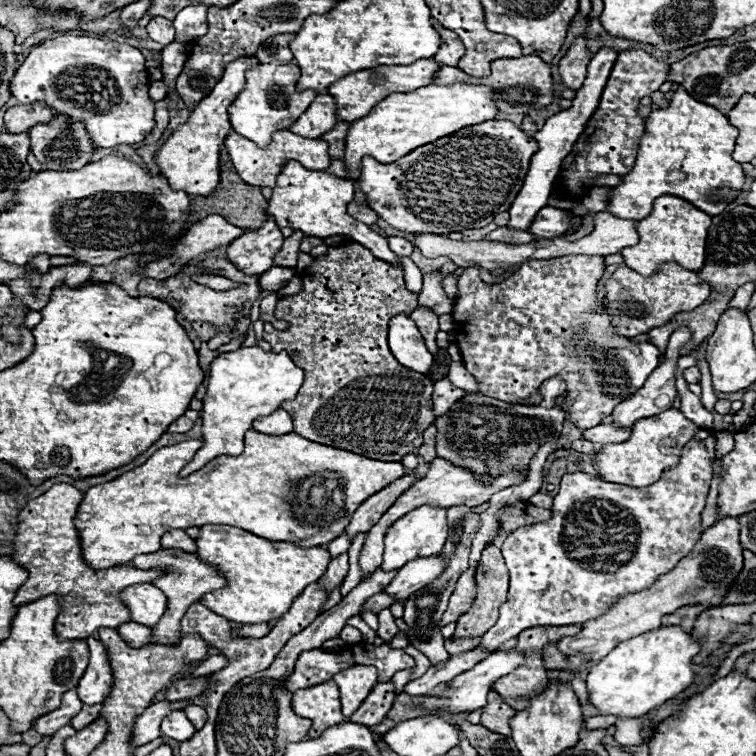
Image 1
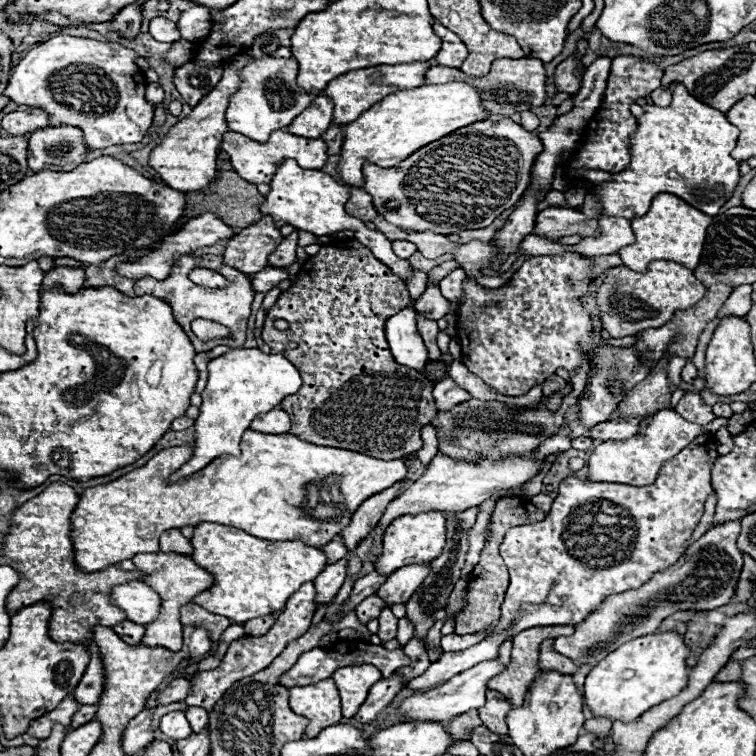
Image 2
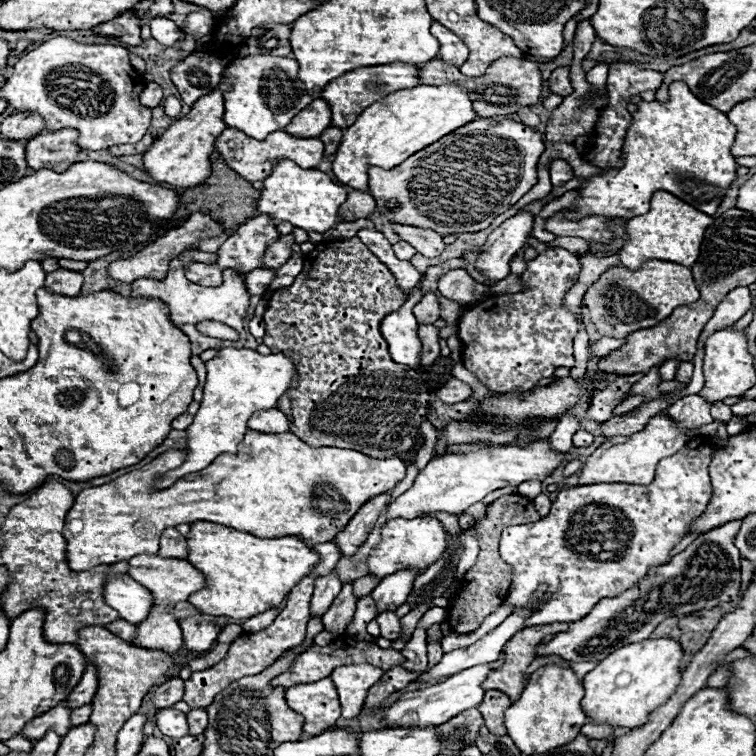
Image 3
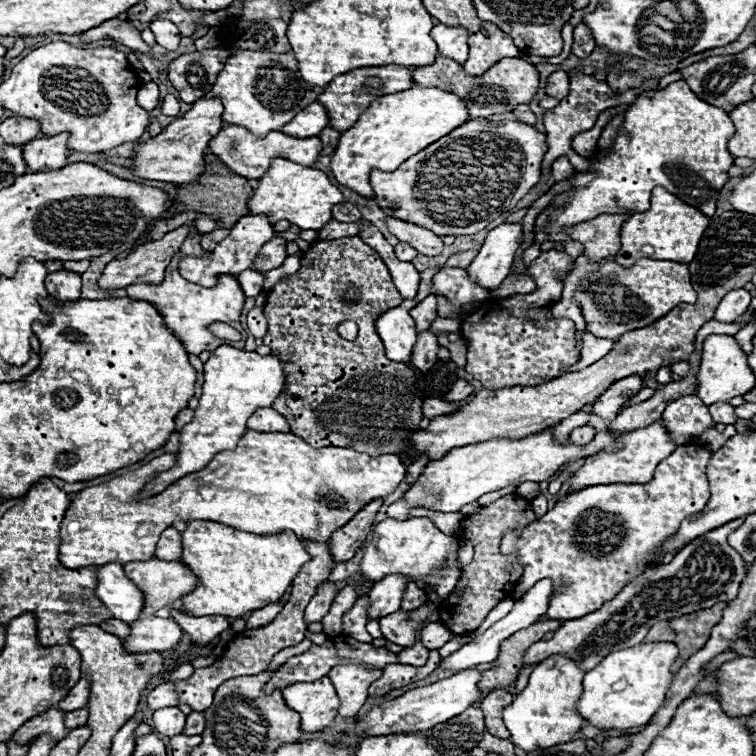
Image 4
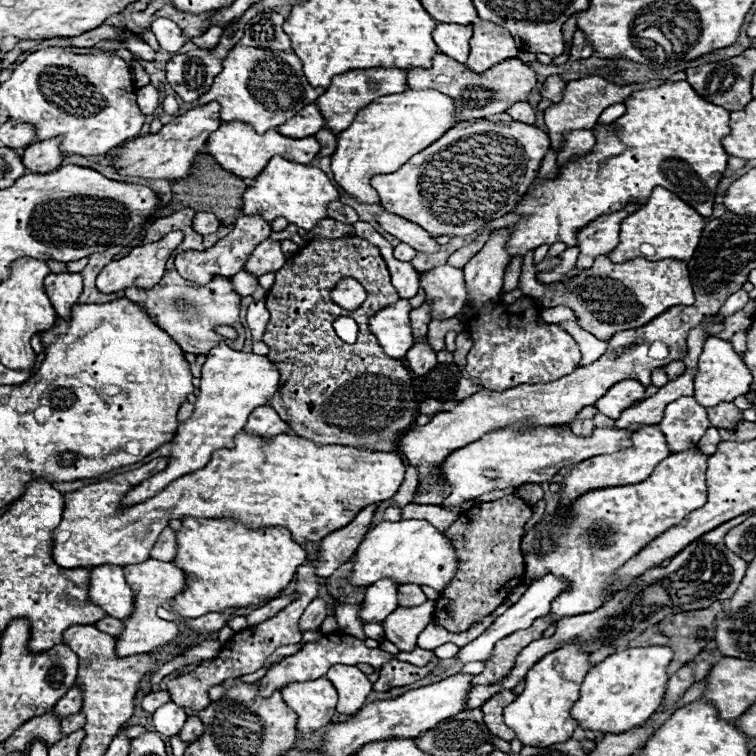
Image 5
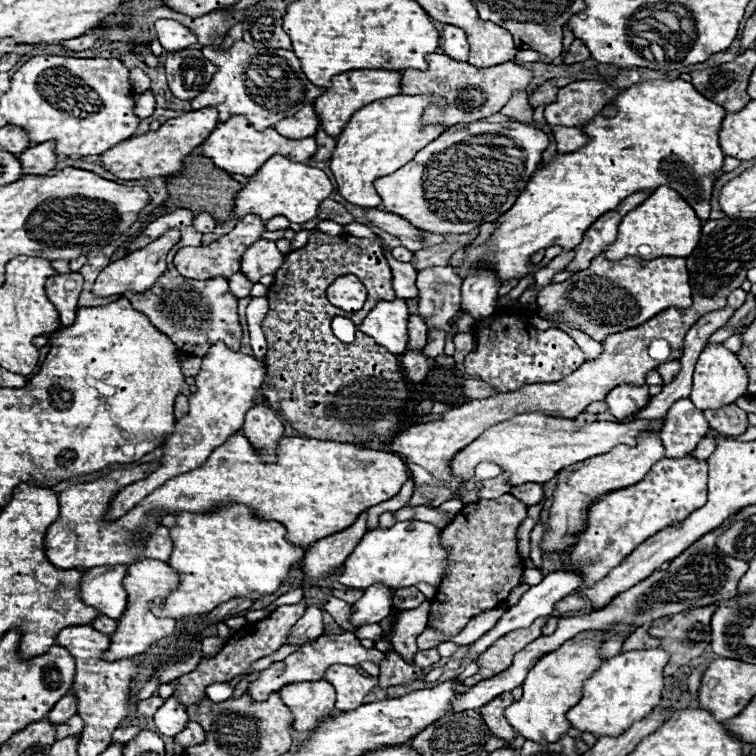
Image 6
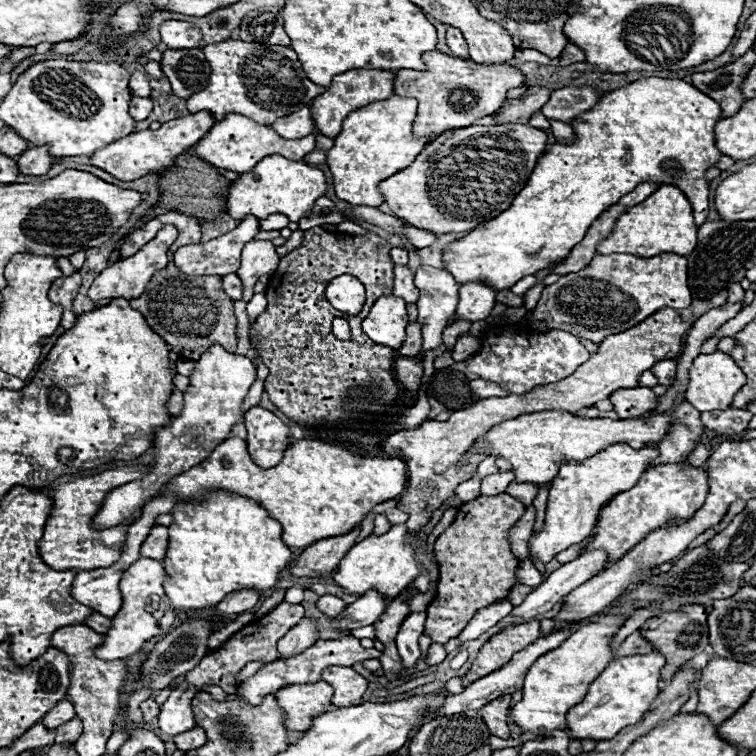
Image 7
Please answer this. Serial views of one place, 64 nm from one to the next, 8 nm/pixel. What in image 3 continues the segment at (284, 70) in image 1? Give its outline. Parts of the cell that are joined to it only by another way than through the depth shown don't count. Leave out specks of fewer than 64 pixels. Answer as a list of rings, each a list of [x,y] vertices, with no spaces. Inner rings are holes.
[[[270,54],[236,58],[224,70],[222,80],[232,82],[232,90],[224,94],[226,126],[236,128],[256,140],[264,140],[270,132],[288,126],[290,120],[318,96],[316,90],[314,94],[308,94],[304,84],[298,80],[298,62],[294,58],[282,58]]]

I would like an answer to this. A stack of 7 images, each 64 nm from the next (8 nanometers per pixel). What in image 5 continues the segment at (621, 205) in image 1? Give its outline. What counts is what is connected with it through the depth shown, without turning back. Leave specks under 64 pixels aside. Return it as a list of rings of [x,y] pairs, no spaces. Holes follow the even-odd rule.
[[[686,80],[666,82],[658,88],[638,90],[624,104],[624,116],[620,116],[612,124],[594,128],[598,142],[590,154],[570,158],[566,168],[562,168],[554,180],[548,180],[542,186],[532,186],[530,198],[522,200],[516,206],[514,212],[522,214],[522,220],[518,224],[508,226],[512,230],[512,236],[506,244],[512,258],[516,254],[524,256],[528,250],[536,250],[542,244],[566,242],[568,246],[572,246],[576,242],[576,232],[582,226],[596,220],[596,216],[618,212],[628,202],[638,202],[640,206],[644,206],[652,188],[656,186],[668,188],[692,208],[696,208],[704,218],[712,214],[716,188],[728,164],[728,154],[722,148],[722,138],[730,132],[730,112],[700,98]]]

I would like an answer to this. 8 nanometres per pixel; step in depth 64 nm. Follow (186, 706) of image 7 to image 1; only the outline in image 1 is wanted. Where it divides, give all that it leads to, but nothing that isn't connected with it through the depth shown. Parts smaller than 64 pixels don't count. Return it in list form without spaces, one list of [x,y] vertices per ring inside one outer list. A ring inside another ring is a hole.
[[[182,710],[172,712],[170,716],[164,718],[162,722],[162,734],[168,738],[174,738],[178,742],[190,740],[198,730],[192,726],[192,722],[186,718],[186,714]]]

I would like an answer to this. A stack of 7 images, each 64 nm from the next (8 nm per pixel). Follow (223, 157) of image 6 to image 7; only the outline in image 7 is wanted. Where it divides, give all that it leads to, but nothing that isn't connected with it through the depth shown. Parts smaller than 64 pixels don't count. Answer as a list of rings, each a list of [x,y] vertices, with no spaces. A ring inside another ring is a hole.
[[[228,114],[222,122],[216,122],[212,126],[212,130],[194,148],[190,148],[190,154],[196,154],[196,156],[204,158],[206,162],[210,162],[216,168],[224,168],[224,170],[244,174],[244,172],[252,170],[268,154],[282,154],[290,160],[300,162],[308,152],[314,152],[314,144],[316,144],[314,134],[298,138],[298,140],[286,140],[286,138],[280,138],[268,126],[258,126],[258,124],[254,124],[252,120],[248,120],[240,114]]]

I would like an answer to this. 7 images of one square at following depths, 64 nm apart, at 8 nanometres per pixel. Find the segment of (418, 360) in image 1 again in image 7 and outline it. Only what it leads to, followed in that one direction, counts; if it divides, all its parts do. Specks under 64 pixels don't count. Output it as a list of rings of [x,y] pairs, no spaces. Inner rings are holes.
[[[396,296],[378,298],[362,322],[362,330],[376,342],[398,350],[406,338],[406,302]]]

